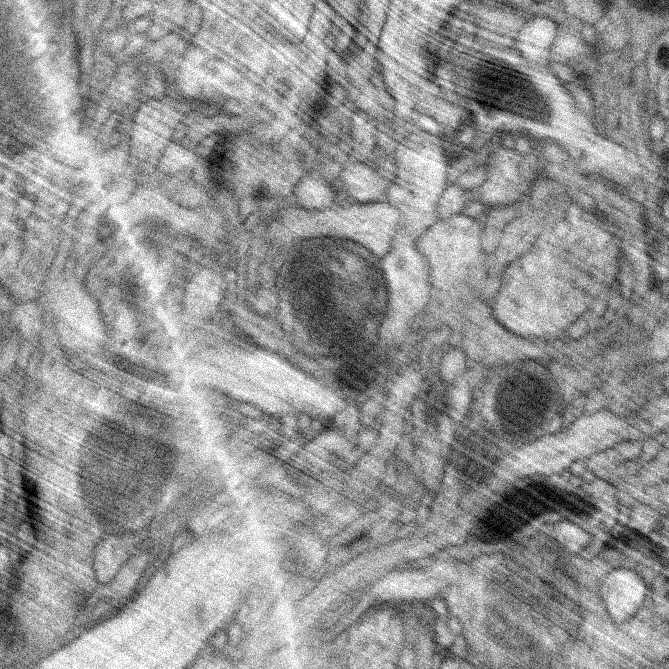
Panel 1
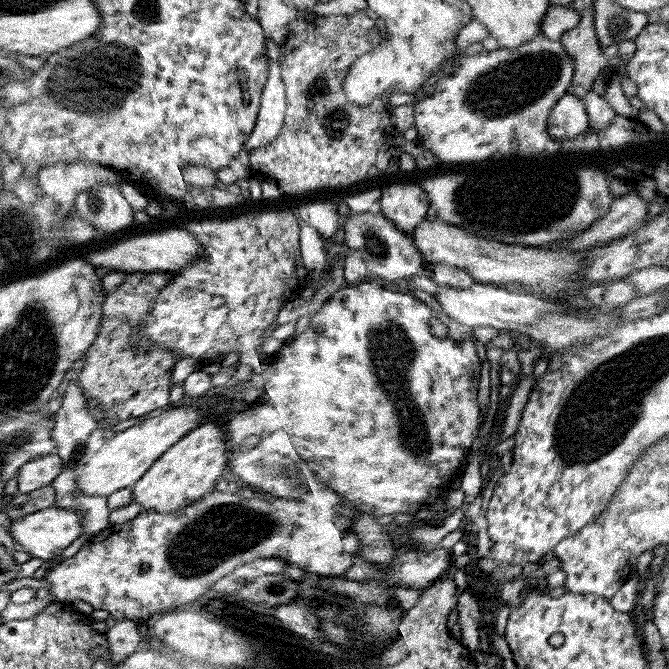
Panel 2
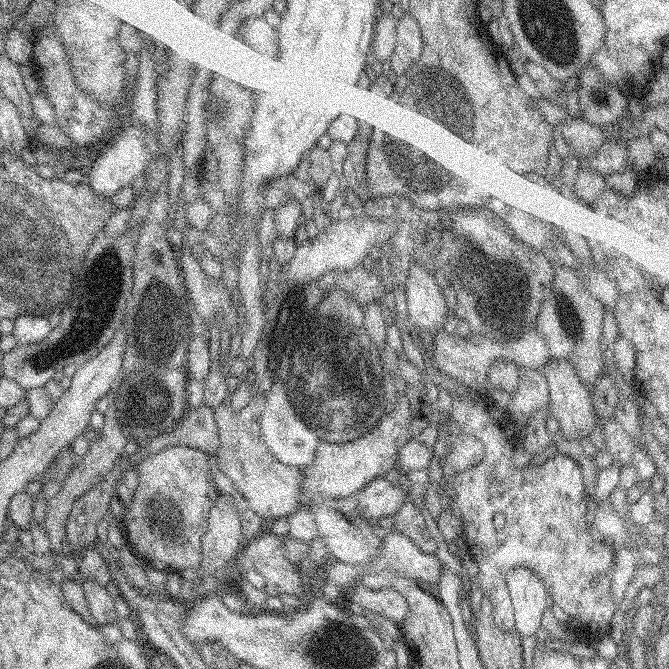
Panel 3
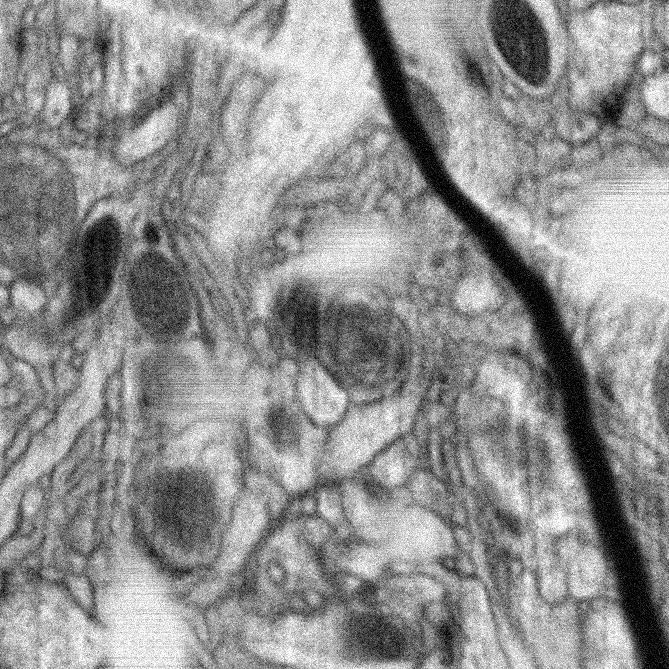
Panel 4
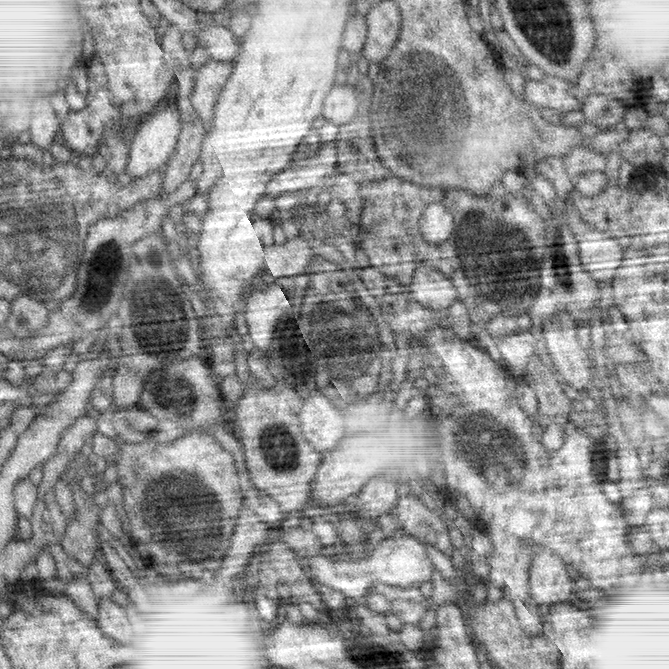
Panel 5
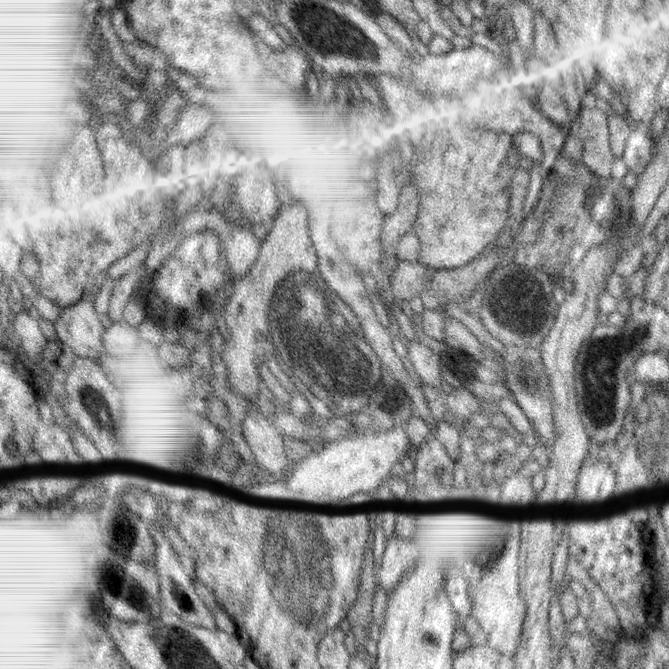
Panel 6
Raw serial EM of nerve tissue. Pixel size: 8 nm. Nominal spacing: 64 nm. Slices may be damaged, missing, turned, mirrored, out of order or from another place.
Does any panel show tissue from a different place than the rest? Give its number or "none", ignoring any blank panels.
2

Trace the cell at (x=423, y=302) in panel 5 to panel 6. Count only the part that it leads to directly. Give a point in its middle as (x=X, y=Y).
(x=267, y=444)

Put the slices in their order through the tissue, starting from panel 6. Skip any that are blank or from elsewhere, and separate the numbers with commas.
6, 1, 3, 4, 5

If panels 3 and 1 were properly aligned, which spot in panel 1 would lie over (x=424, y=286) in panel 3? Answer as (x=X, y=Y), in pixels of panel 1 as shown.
(x=198, y=295)

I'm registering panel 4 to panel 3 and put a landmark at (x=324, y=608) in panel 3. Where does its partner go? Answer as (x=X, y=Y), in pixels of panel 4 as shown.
(x=346, y=599)

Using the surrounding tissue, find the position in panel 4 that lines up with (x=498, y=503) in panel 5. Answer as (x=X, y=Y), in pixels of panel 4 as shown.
(x=533, y=504)

